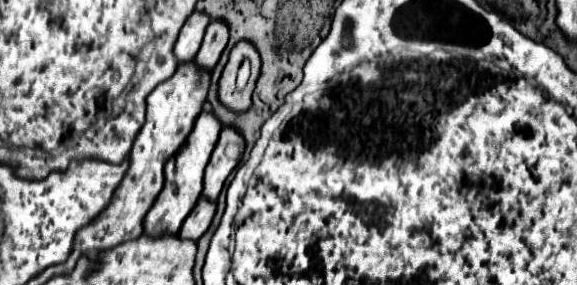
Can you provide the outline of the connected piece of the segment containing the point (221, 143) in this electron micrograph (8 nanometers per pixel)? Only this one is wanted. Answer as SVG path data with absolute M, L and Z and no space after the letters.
M224 127L218 139L218 145L210 157L210 163L206 167L204 175L204 189L202 197L208 201L216 201L226 177L232 173L232 169L238 165L240 157L244 153L244 139L240 133L236 133L230 127Z

